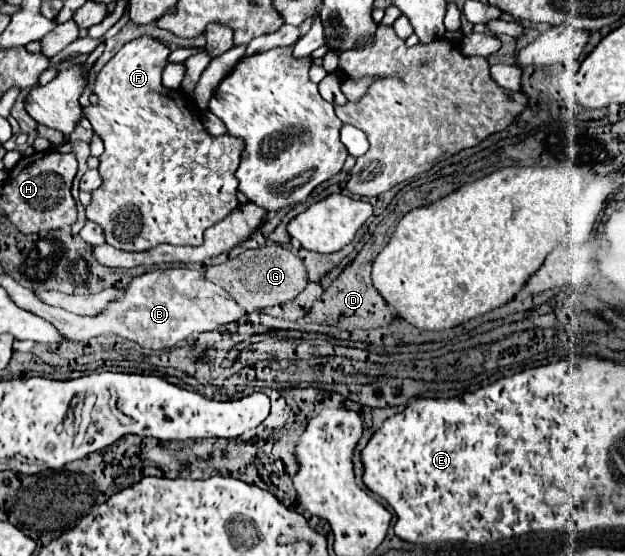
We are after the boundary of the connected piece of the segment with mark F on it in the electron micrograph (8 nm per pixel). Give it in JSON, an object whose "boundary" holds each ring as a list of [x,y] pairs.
{"boundary":[[[152,35],[128,41],[96,77],[94,93],[100,99],[98,105],[84,109],[94,133],[104,141],[104,153],[98,165],[102,185],[92,193],[86,217],[104,229],[108,245],[122,251],[148,251],[160,243],[200,245],[204,231],[238,207],[238,179],[234,171],[244,153],[244,141],[228,133],[212,137],[202,125],[194,101],[184,91],[162,85],[162,71],[168,65],[170,53]]]}

